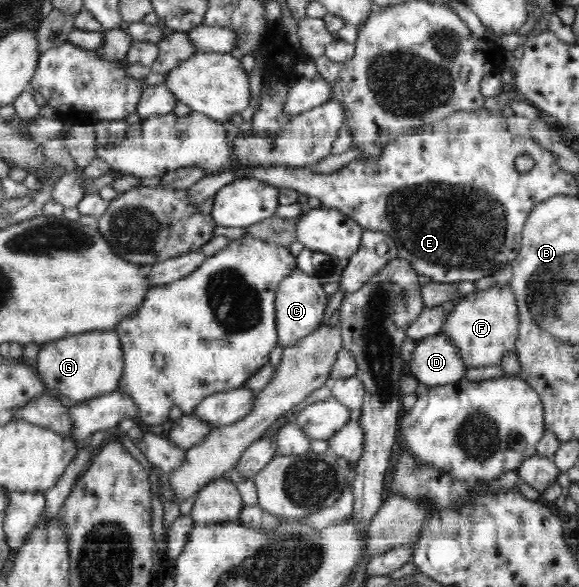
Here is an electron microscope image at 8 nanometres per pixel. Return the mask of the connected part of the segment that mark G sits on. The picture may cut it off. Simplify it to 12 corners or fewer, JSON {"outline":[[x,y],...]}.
{"outline":[[114,330],[42,344],[43,384],[77,403],[117,391]]}

